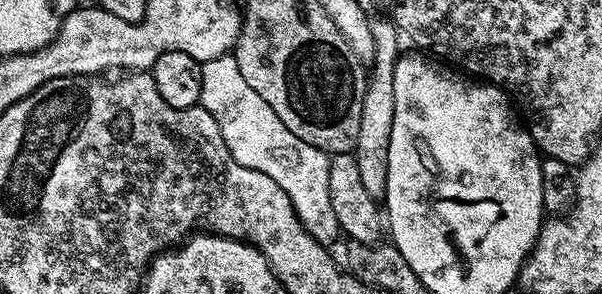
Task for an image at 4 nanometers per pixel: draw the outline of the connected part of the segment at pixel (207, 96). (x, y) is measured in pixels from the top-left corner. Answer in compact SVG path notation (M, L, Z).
M232 55L216 57L202 64L199 104L209 112L211 119L215 119L215 123L219 123L227 151L231 151L231 155L235 155L235 159L243 163L243 167L251 167L251 171L263 171L263 175L275 179L275 183L279 183L281 188L283 183L309 185L315 189L317 199L327 201L327 197L331 197L330 154L319 147L311 147L311 143L303 143L299 135L291 135L291 131L287 131L287 126L279 119L279 115L275 115L275 111L267 107L267 102L247 84L247 79L243 79L239 63Z

